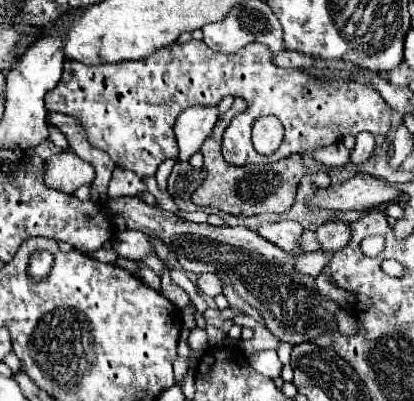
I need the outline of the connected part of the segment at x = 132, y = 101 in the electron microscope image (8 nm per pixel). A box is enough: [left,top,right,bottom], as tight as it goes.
[45,40,391,178]

